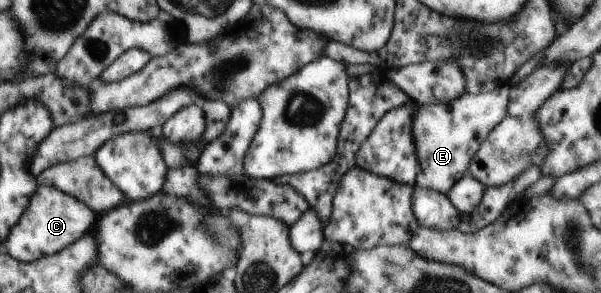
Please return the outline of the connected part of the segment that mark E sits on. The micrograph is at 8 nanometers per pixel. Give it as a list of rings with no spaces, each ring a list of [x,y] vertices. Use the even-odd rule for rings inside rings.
[[[511,85],[495,88],[493,92],[470,94],[446,104],[416,105],[412,114],[412,138],[416,140],[416,156],[420,172],[415,187],[448,194],[448,190],[468,173],[472,160],[488,135],[510,116]]]

